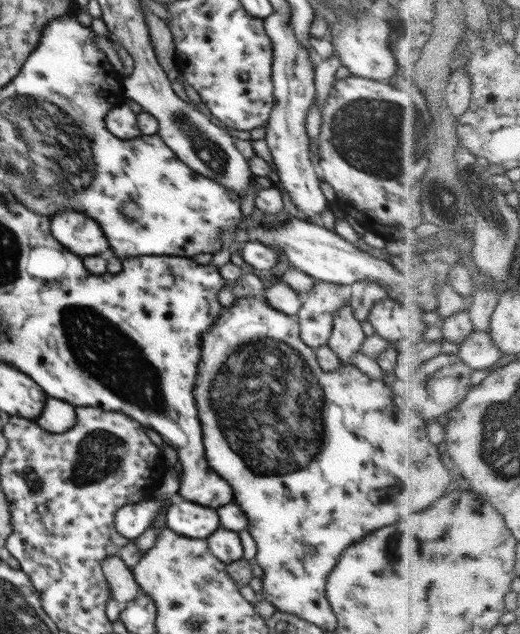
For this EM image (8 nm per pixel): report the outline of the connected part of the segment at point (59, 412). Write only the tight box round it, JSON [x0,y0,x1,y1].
[35,397,75,433]

